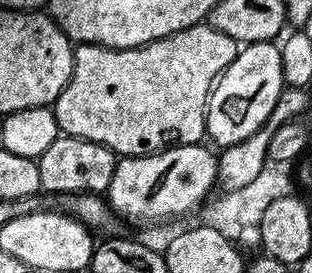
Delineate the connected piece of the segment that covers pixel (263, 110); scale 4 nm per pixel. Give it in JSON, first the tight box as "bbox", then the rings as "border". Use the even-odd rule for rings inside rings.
{"bbox":[207,42,284,149],"border":[[[274,42],[246,44],[211,91],[211,99],[207,102],[210,142],[220,143],[219,147],[224,149],[257,133],[273,113],[284,86],[280,48]]]}

